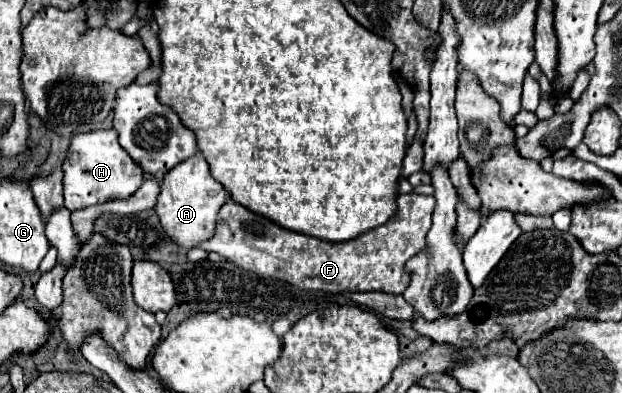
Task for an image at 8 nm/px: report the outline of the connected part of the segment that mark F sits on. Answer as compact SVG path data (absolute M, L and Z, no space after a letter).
M398 195L398 213L384 223L382 227L376 227L374 231L362 233L354 241L346 243L328 243L322 239L314 239L302 233L294 233L288 229L278 227L276 223L268 221L262 215L252 213L250 209L238 205L236 201L228 199L222 209L218 211L218 221L216 221L216 233L212 239L206 239L198 243L198 247L206 251L220 253L240 269L252 271L258 277L264 279L280 279L286 281L298 289L314 289L314 291L328 291L328 293L352 293L352 291L382 291L382 293L392 293L400 295L408 283L410 283L410 273L404 269L406 261L412 259L416 253L426 249L426 233L430 231L432 225L432 209L434 209L434 197L426 195Z

